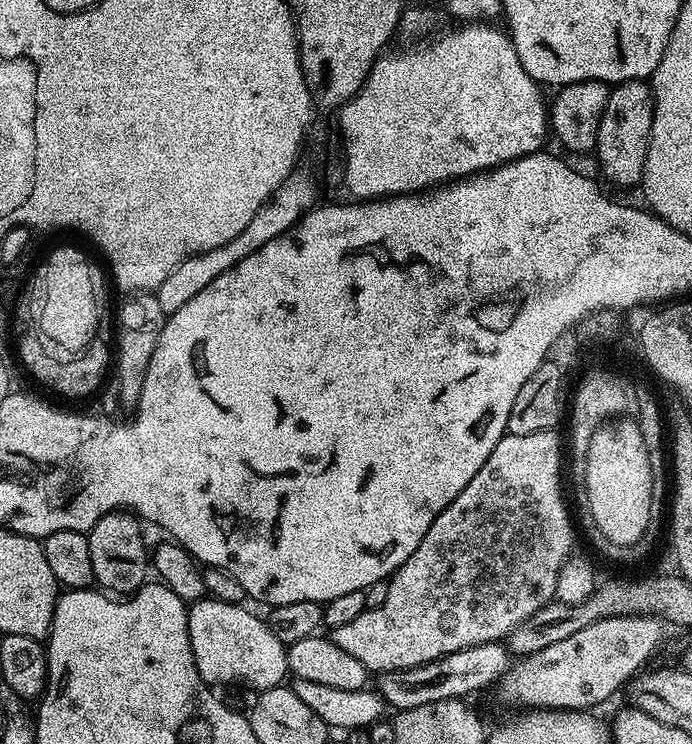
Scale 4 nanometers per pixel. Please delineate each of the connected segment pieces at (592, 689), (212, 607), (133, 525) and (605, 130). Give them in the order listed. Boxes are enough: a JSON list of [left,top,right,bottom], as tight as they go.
[[494,616,665,710],[191,596,287,691],[87,510,150,594],[594,80,655,188]]

